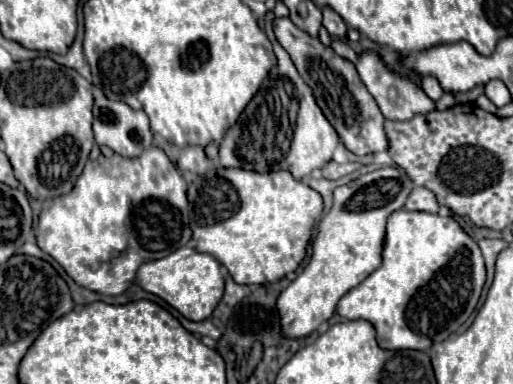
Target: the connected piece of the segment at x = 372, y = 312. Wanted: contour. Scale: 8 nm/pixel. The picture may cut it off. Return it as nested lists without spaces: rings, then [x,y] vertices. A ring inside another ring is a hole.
[[[400,209],[396,213],[392,213],[388,217],[388,227],[386,227],[386,243],[388,247],[384,247],[384,253],[382,253],[382,265],[370,273],[360,285],[356,285],[354,289],[350,289],[340,301],[338,301],[338,315],[344,317],[344,319],[366,319],[374,325],[376,333],[378,333],[378,343],[380,347],[384,349],[420,349],[420,351],[426,351],[434,345],[436,337],[438,337],[438,343],[448,339],[452,333],[456,333],[460,329],[460,325],[470,317],[470,313],[474,311],[478,299],[480,299],[480,293],[482,293],[482,285],[486,281],[486,269],[484,269],[484,259],[482,259],[482,253],[476,245],[476,241],[472,237],[468,237],[462,227],[452,219],[452,217],[440,217],[440,215],[434,215],[434,213],[420,213],[420,211],[406,211],[406,209]]]

